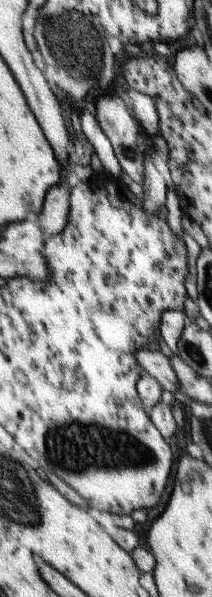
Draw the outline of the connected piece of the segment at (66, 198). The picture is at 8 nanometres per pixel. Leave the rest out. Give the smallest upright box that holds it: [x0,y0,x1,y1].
[37,180,73,237]

